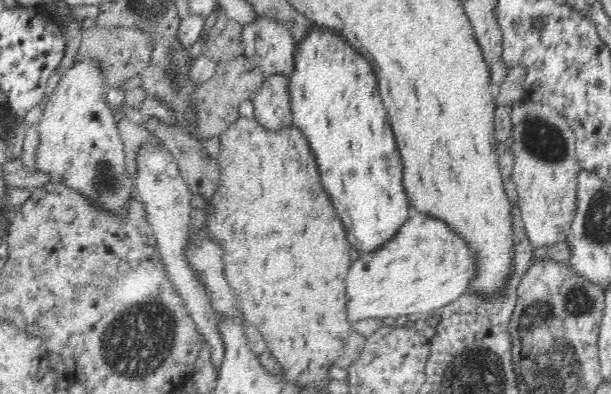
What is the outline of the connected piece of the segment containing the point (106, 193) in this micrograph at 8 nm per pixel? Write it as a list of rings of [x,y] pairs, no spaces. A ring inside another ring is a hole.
[[[87,58],[87,62],[63,70],[61,76],[37,124],[36,170],[50,174],[53,182],[65,181],[65,186],[88,196],[102,210],[123,213],[129,198],[136,195],[136,184],[125,173],[123,162],[128,159],[115,118],[107,106],[108,88],[101,71]]]

